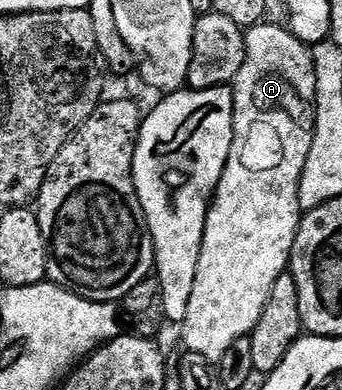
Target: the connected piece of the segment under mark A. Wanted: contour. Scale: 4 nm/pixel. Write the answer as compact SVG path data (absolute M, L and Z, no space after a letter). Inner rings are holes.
M271 21L258 23L254 27L247 28L244 40L248 46L246 57L242 61L242 69L238 69L236 82L231 84L232 100L234 101L234 129L232 130L230 157L226 161L226 169L216 186L216 193L212 197L212 206L208 209L206 229L202 237L202 249L198 257L198 273L194 273L194 293L190 293L190 305L186 308L186 317L182 324L185 343L183 346L194 353L202 353L202 357L206 357L215 364L219 364L220 359L226 357L228 350L238 340L251 336L262 317L262 311L266 309L266 303L274 289L274 281L278 281L278 277L289 270L292 250L294 249L294 237L298 233L302 218L300 202L298 201L300 178L302 177L302 169L306 165L306 157L310 157L310 145L314 141L314 129L316 128L316 74L312 64L311 50L299 37L293 35L287 26L275 27Z

